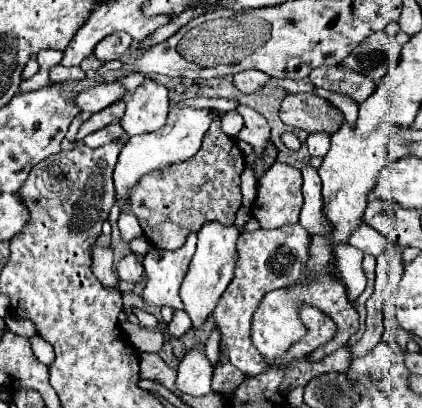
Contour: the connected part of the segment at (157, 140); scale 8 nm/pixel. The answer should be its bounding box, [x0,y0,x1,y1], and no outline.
[112,106,212,200]

